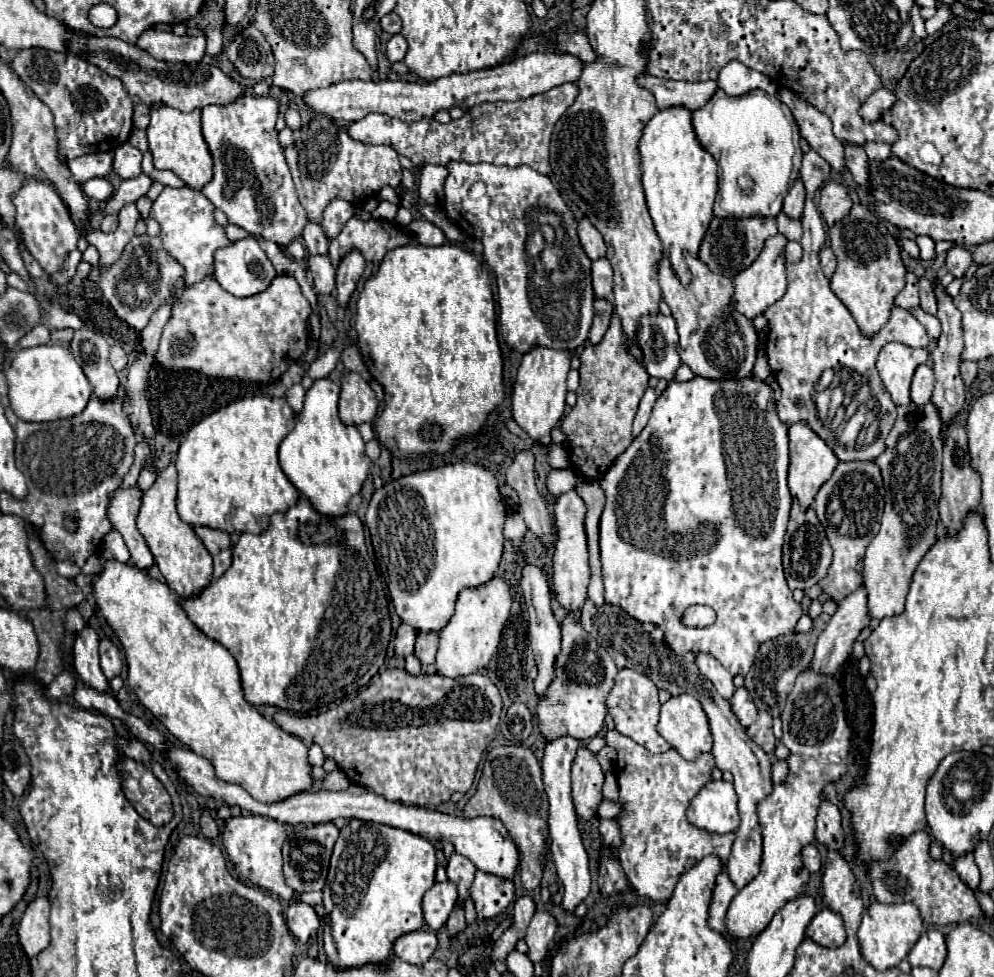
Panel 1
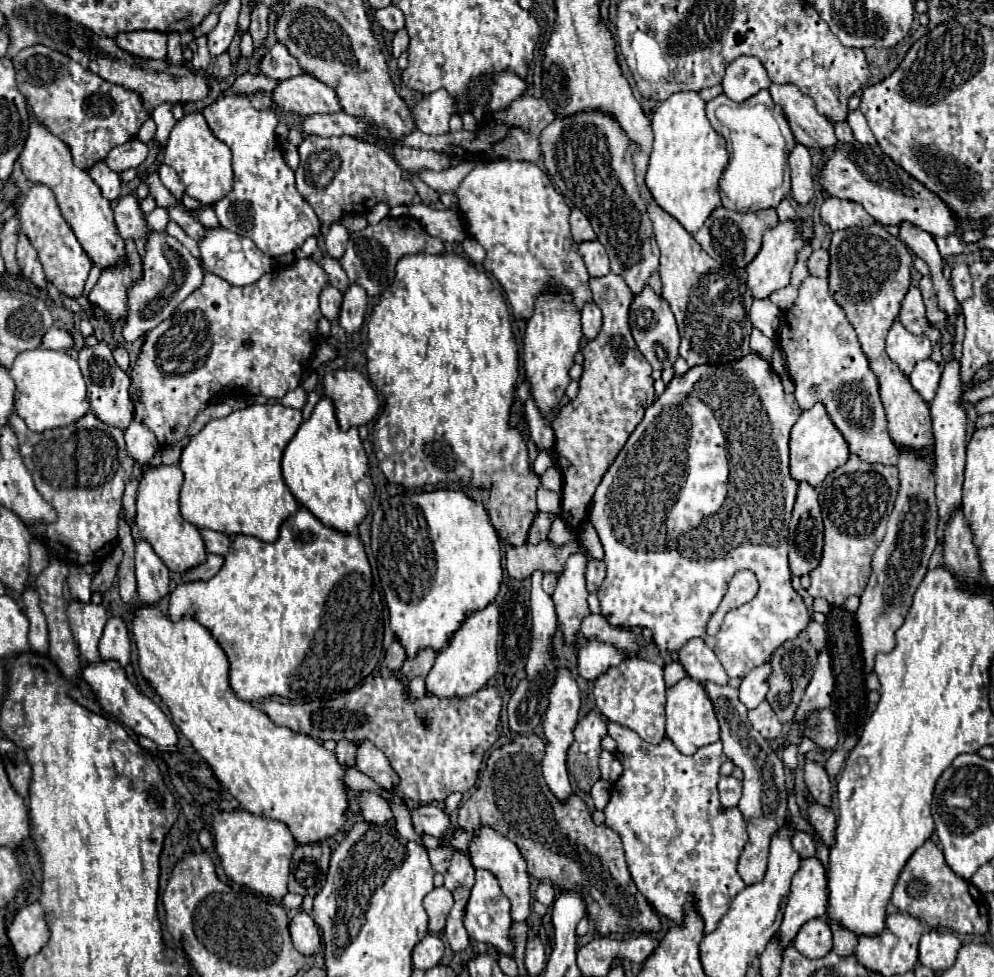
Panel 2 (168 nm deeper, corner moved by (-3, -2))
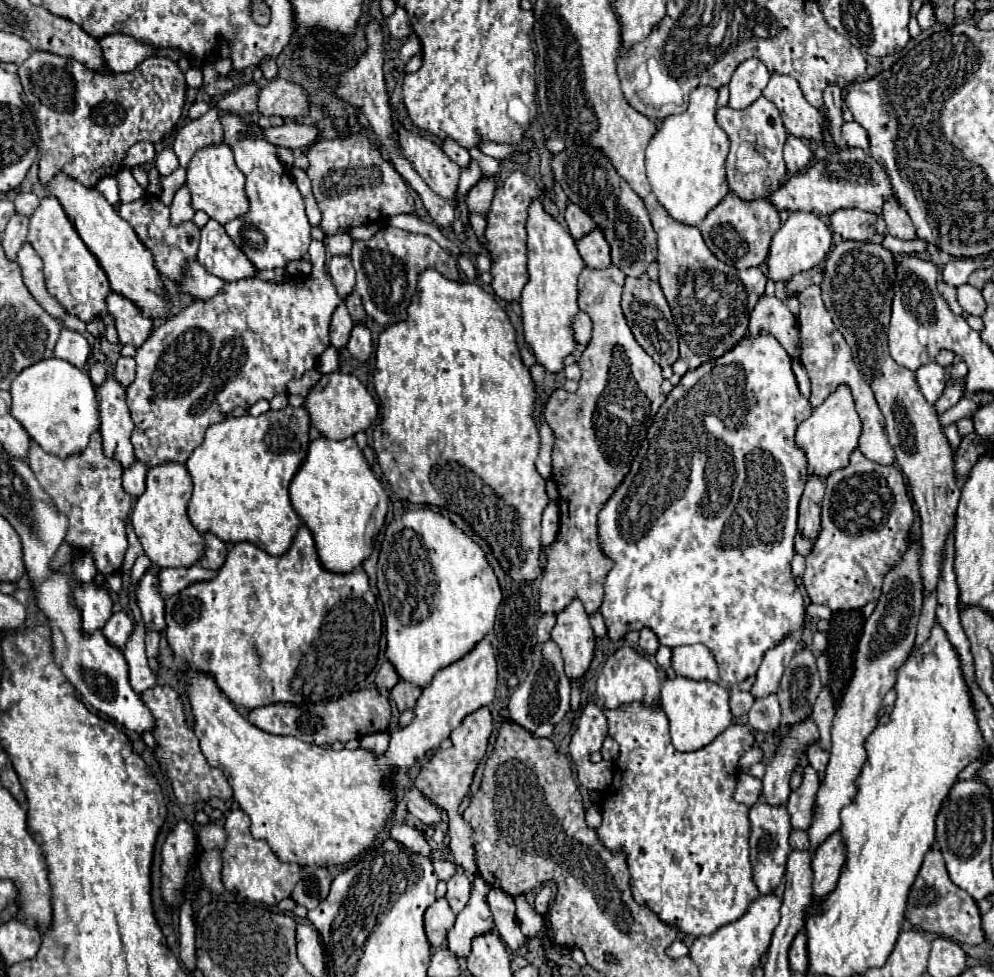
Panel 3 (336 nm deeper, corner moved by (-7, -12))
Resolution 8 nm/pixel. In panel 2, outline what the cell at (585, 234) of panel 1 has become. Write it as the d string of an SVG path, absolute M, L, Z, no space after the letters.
M576 208L570 214L570 230L572 230L572 238L576 242L584 242L584 240L594 240L596 238L588 218L580 210L576 210Z

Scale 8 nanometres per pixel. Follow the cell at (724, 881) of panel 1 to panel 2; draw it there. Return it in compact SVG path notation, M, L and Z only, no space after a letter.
M608 722L608 734L618 742L614 756L620 760L624 772L612 784L612 794L608 806L604 808L604 816L606 824L622 838L628 870L636 888L658 914L668 916L676 924L684 922L686 898L692 896L696 912L704 920L704 934L714 932L722 916L728 912L734 896L746 888L744 880L738 876L736 866L744 844L748 842L746 822L740 810L724 810L724 806L720 806L716 786L720 780L720 766L728 760L722 752L722 740L702 746L694 754L686 756L676 750L670 738L664 738L658 744L648 744L634 730L628 730L616 722Z

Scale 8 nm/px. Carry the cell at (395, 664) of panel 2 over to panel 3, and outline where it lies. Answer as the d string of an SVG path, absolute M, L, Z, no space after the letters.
M384 662L382 664L382 668L378 670L378 674L376 674L376 686L382 686L382 688L394 688L396 686L396 682L400 680L400 676L398 676L398 672L394 670L394 666L390 664L390 662Z

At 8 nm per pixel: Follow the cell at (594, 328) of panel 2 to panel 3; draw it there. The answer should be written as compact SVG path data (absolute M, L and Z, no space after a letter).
M578 312L576 320L574 320L574 336L576 342L586 346L592 338L592 318L586 312Z

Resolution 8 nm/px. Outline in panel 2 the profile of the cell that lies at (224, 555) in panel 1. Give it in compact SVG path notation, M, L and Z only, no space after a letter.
M208 554L206 562L200 566L194 566L192 570L186 570L184 574L180 574L180 582L194 582L194 580L208 580L212 576L218 574L218 570L222 568L224 558L216 556L216 554Z

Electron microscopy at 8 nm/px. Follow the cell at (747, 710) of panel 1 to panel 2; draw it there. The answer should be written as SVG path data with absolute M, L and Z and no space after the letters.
M770 660L764 662L764 666L756 666L748 676L742 678L740 684L740 700L746 704L746 708L756 708L768 692L768 674L772 672Z

